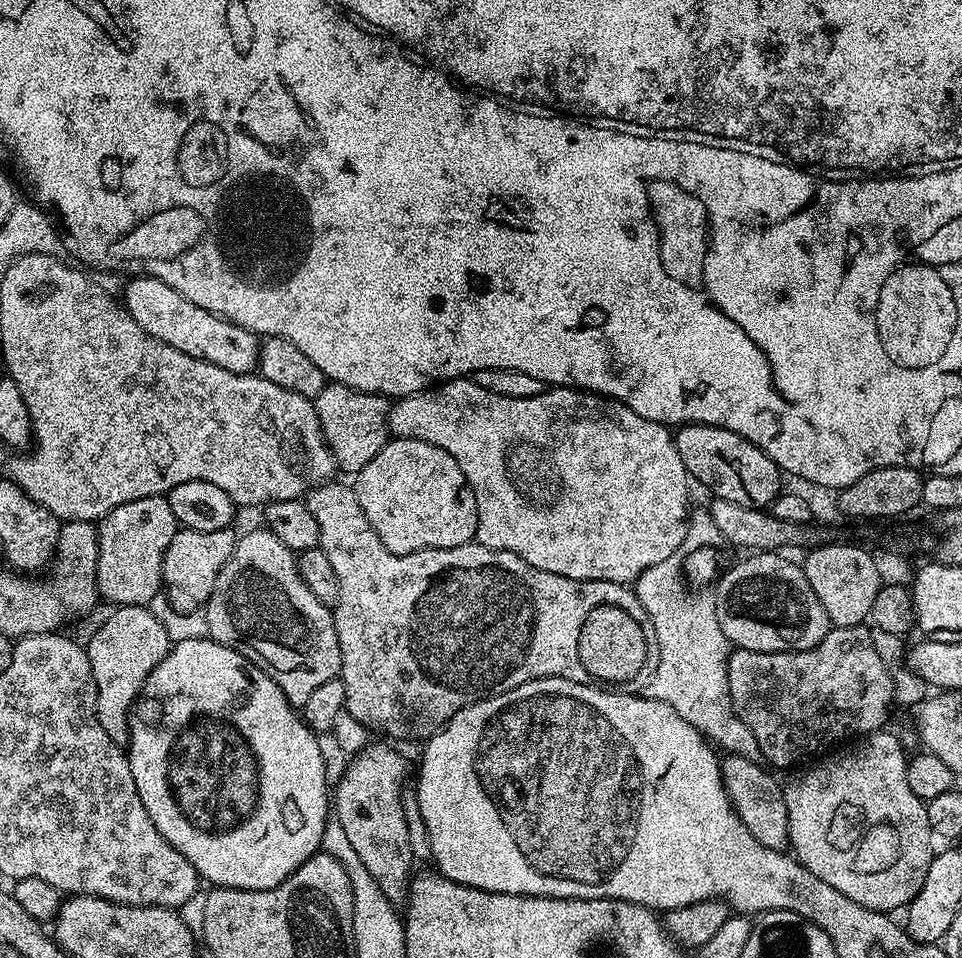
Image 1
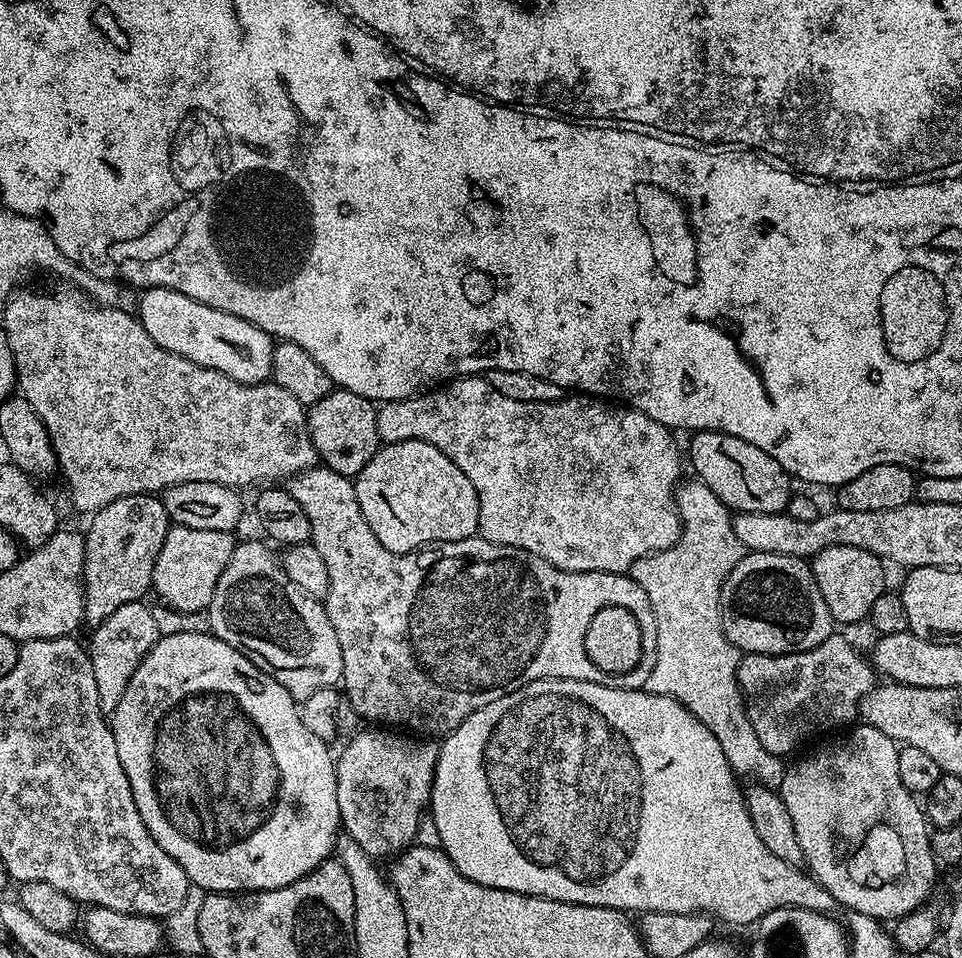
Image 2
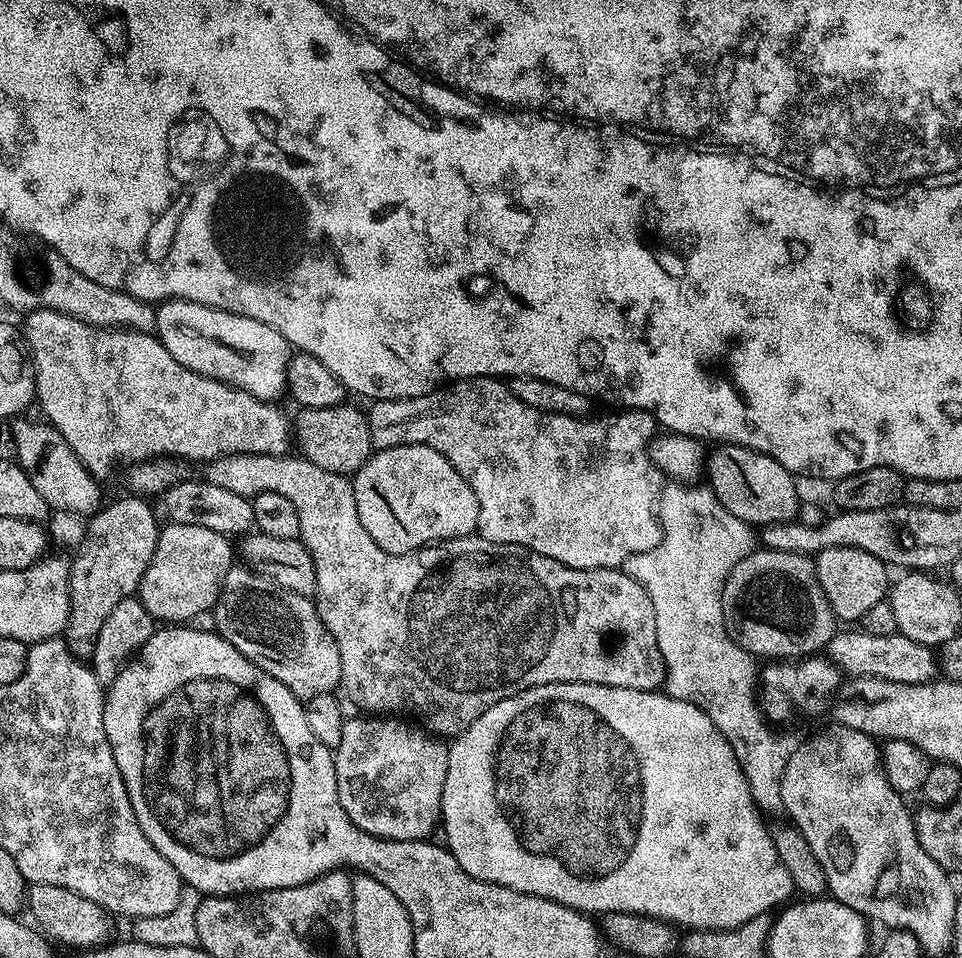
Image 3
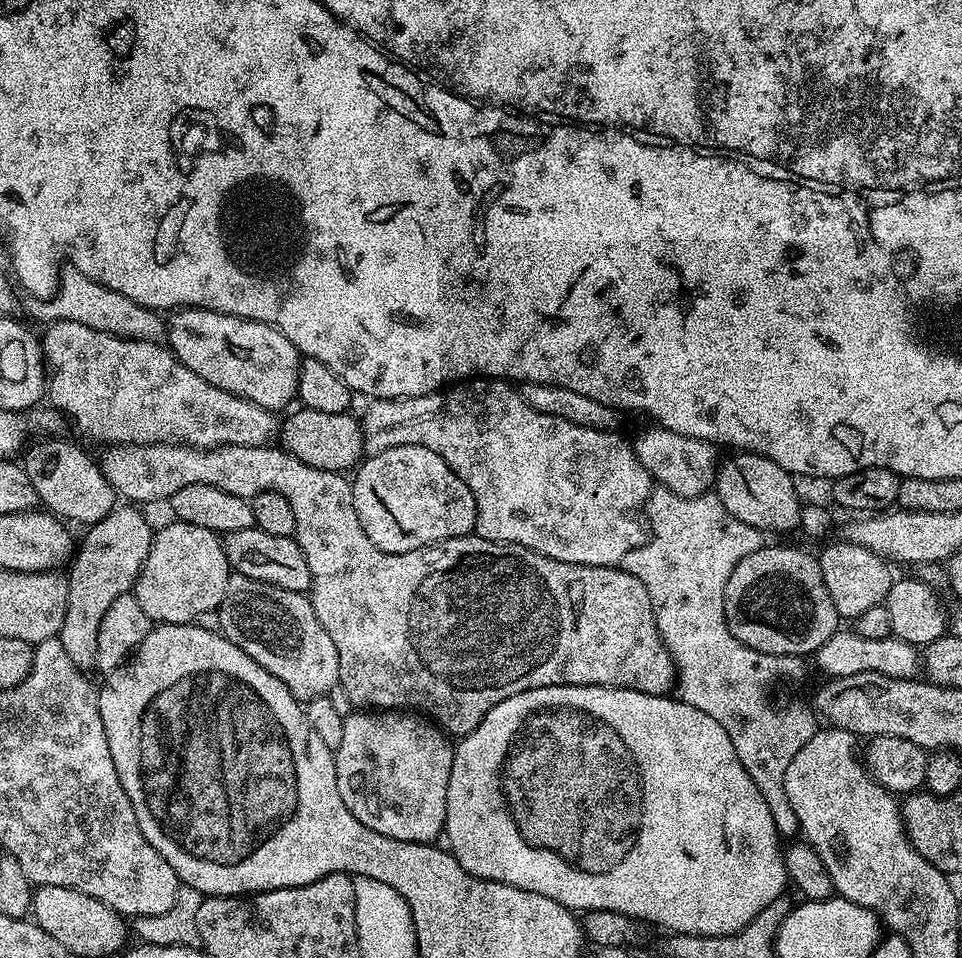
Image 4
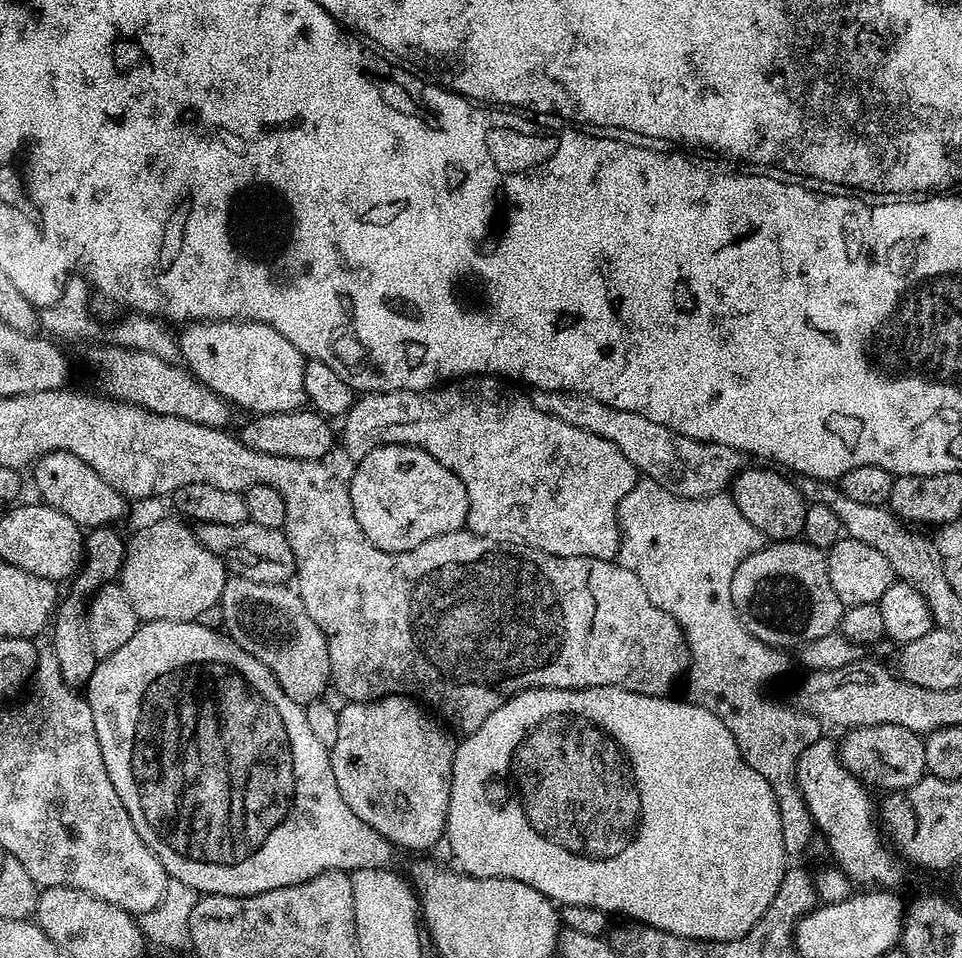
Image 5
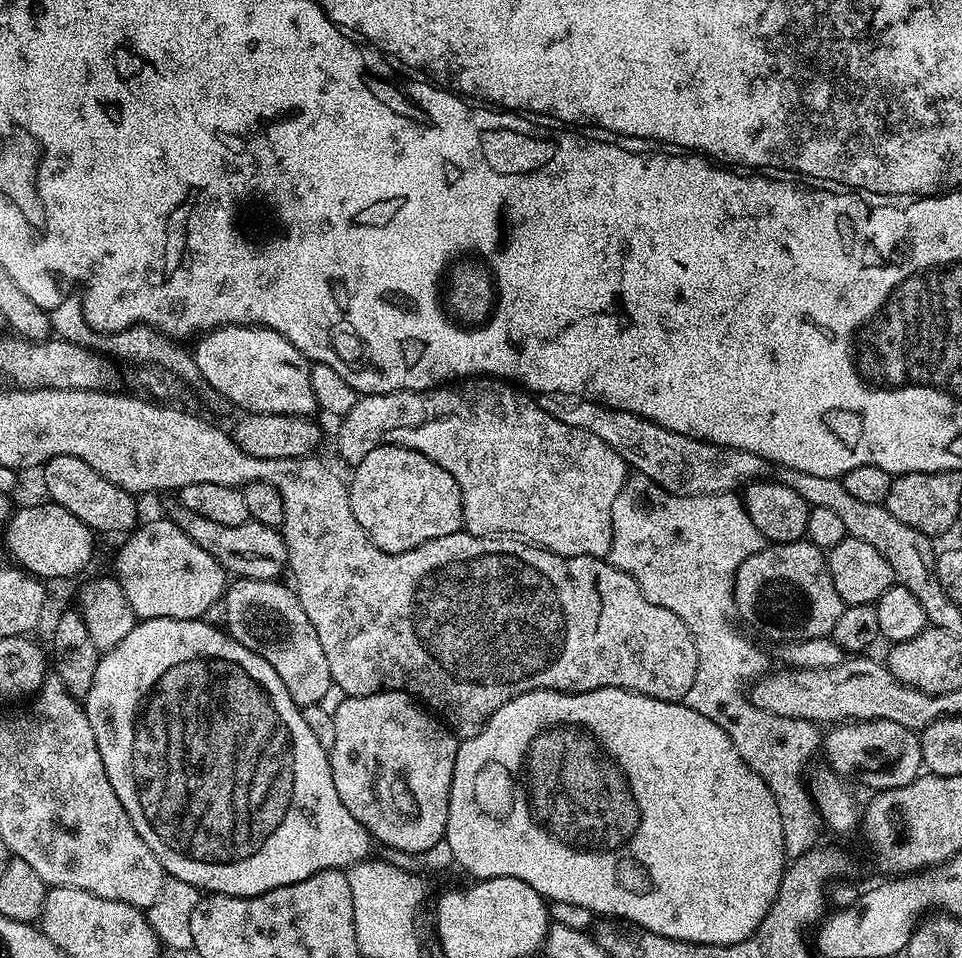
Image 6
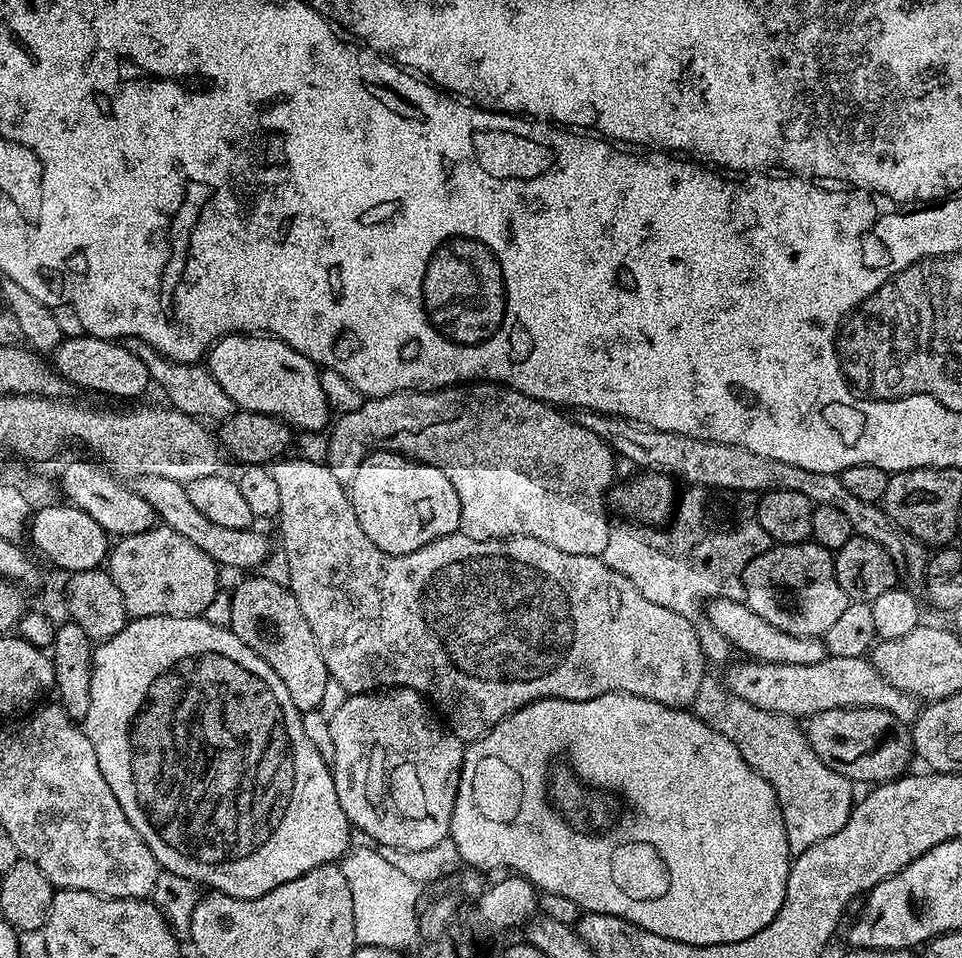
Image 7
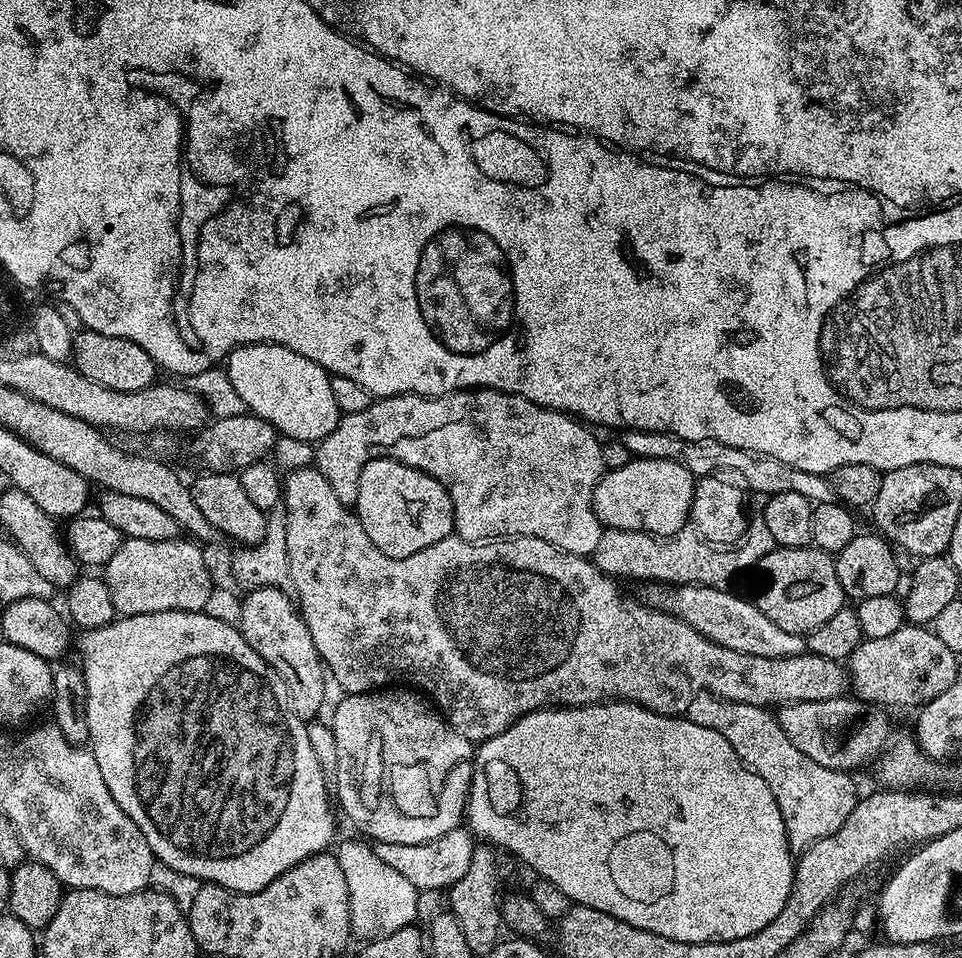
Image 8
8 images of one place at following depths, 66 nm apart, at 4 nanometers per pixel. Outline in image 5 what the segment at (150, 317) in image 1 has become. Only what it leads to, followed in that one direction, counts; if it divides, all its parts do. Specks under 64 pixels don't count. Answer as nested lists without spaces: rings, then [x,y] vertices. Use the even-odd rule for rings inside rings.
[[[238,320],[192,322],[185,328],[178,336],[183,363],[221,400],[252,412],[248,414],[295,412],[305,407],[302,378],[306,358],[278,330]]]

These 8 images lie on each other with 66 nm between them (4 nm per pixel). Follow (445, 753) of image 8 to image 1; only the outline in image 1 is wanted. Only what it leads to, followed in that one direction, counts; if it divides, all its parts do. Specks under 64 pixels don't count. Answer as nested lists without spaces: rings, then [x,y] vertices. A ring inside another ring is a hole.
[[[380,742],[384,744],[368,744],[355,757],[349,759],[347,768],[344,769],[344,777],[334,786],[334,819],[340,823],[342,830],[346,830],[346,838],[354,846],[358,858],[362,858],[362,866],[366,866],[366,870],[370,870],[370,878],[374,878],[374,882],[378,882],[378,886],[382,890],[382,894],[386,894],[386,898],[390,898],[390,902],[400,906],[408,899],[408,886],[414,875],[412,869],[412,836],[408,833],[408,816],[404,813],[404,800],[400,797],[400,791],[404,788],[404,779],[408,776],[408,764],[404,761],[404,756],[400,752],[395,752],[391,748],[393,745],[388,742]]]

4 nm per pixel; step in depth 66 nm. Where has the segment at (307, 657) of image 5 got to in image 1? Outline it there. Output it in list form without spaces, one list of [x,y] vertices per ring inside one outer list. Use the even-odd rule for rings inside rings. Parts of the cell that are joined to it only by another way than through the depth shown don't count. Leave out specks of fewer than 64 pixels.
[[[263,526],[237,539],[230,558],[214,582],[214,594],[210,594],[202,615],[208,619],[208,636],[222,646],[242,654],[254,666],[262,669],[286,694],[294,706],[302,706],[310,693],[318,690],[322,682],[337,679],[340,674],[340,647],[334,630],[333,609],[306,586],[296,565],[297,557],[274,534]]]

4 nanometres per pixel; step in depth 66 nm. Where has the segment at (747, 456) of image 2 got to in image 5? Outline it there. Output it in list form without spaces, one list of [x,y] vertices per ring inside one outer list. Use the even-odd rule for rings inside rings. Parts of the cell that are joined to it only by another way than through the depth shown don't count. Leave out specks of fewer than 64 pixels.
[[[749,466],[739,472],[730,485],[730,495],[738,510],[769,541],[795,540],[804,531],[808,504],[795,483],[783,471],[768,466]]]

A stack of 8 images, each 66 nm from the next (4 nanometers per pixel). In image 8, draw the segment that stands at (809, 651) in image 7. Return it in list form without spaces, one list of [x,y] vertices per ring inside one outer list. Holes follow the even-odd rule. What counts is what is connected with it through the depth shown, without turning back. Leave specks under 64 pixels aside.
[[[648,582],[643,585],[643,603],[649,608],[657,608],[659,612],[668,612],[682,622],[686,622],[698,634],[702,634],[710,642],[722,646],[726,650],[738,650],[738,654],[758,654],[758,658],[794,658],[798,654],[808,651],[807,639],[801,633],[782,630],[775,622],[770,622],[766,614],[751,599],[744,596],[735,596],[735,591],[727,588],[711,588],[705,584],[657,584]]]

